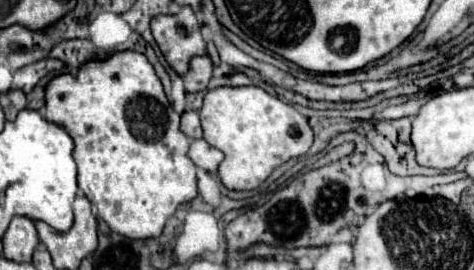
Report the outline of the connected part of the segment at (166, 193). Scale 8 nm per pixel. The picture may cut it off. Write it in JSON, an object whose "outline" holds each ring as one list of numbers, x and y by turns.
{"outline":[[119,51,105,59,89,59,77,73,53,77,45,89,45,119,63,125,73,137,79,189,85,191,111,231,129,239,159,237,175,209,197,197,197,167,187,157,191,139,179,129,181,117,167,101,163,85,143,53]]}

